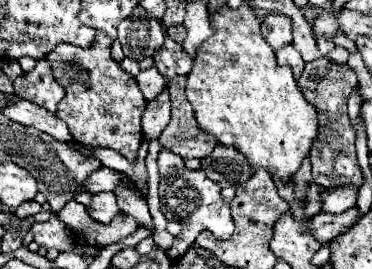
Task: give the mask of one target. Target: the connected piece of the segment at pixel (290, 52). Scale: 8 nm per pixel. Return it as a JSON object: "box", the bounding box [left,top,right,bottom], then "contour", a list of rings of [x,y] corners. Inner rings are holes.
{"box":[277,46,305,80],"contour":[[[283,46],[281,50],[277,50],[277,60],[279,60],[281,66],[291,66],[295,80],[299,80],[305,62],[303,62],[303,58],[299,56],[299,52],[293,46]]]}

